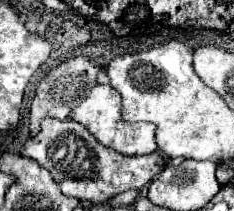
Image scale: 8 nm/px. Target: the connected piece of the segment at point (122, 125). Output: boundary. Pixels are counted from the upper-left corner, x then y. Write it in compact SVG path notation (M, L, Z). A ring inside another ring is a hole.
M96 84L94 88L90 88L88 96L80 102L80 106L76 106L70 112L68 118L84 124L88 128L88 132L92 136L96 136L98 142L102 142L102 146L112 148L112 150L116 150L124 156L142 156L142 154L150 154L158 148L156 140L154 140L154 130L156 130L154 124L124 122L122 116L120 116L120 96L108 84Z

